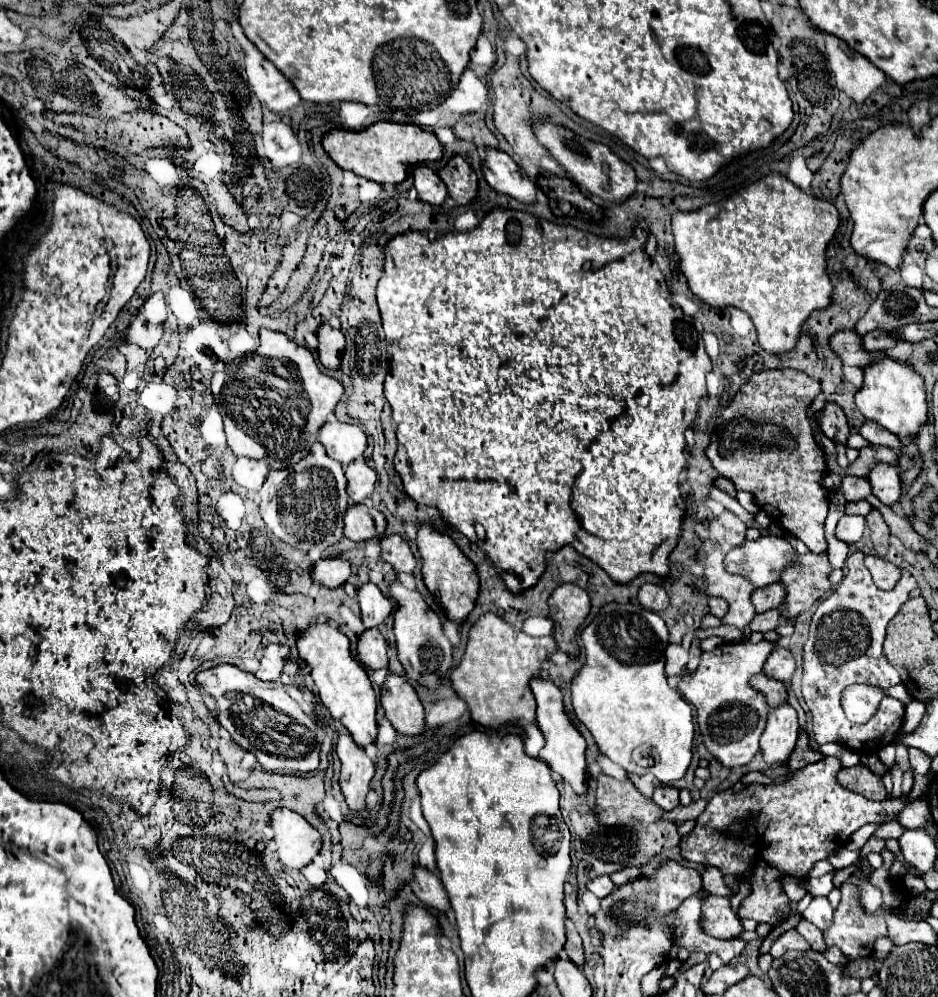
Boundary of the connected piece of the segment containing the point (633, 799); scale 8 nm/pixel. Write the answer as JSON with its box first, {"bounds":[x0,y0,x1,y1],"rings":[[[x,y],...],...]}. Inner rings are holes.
{"bounds":[596,774,706,826],"rings":[[[600,774],[598,776],[598,788],[596,788],[596,820],[600,826],[636,826],[636,824],[642,824],[642,826],[648,826],[648,824],[654,824],[658,820],[668,820],[668,822],[674,822],[674,824],[684,824],[686,820],[696,820],[698,814],[706,808],[706,800],[694,800],[690,806],[678,806],[676,810],[672,812],[664,812],[660,810],[652,798],[644,796],[630,778],[624,778],[624,780],[616,780],[612,776],[606,776],[606,774]]]}

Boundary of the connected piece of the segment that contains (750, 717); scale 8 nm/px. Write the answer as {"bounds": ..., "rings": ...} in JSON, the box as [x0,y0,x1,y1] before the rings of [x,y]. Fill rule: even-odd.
{"bounds":[678,640,772,768],"rings":[[[762,640],[758,644],[728,642],[712,652],[704,652],[696,672],[686,672],[678,684],[678,690],[696,708],[696,718],[706,750],[724,766],[736,768],[748,764],[760,750],[758,740],[766,724],[768,704],[756,690],[748,686],[748,678],[754,672],[762,672],[762,666],[772,652],[772,644]]]}

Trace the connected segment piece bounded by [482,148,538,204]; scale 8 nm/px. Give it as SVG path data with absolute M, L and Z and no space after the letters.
M486 148L482 174L496 192L504 192L524 204L532 204L536 200L536 182L524 174L506 152L498 148Z

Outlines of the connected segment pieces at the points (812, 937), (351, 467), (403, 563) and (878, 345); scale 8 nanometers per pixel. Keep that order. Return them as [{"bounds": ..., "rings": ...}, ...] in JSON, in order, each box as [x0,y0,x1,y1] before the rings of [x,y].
[{"bounds":[796,918,826,952],"rings":[[[802,918],[802,920],[798,922],[798,926],[796,926],[796,932],[810,942],[812,950],[818,950],[818,952],[826,950],[826,944],[824,944],[824,940],[822,940],[822,932],[820,932],[812,922],[808,922],[808,920]]]},{"bounds":[344,458,376,502],"rings":[[[358,458],[356,462],[348,464],[344,468],[346,474],[346,492],[350,496],[352,502],[362,502],[364,498],[368,498],[374,490],[374,482],[376,482],[376,472],[364,462],[364,458]]]},{"bounds":[380,536,416,572],"rings":[[[386,536],[380,540],[380,548],[382,548],[382,560],[386,560],[388,564],[392,564],[392,568],[396,572],[412,572],[416,566],[416,558],[410,550],[410,544],[398,536]]]},{"bounds":[862,330,896,352],"rings":[[[872,330],[872,332],[868,332],[868,334],[862,336],[862,348],[866,352],[876,352],[876,350],[886,352],[894,344],[896,344],[896,340],[886,330],[884,332],[882,330]]]}]

